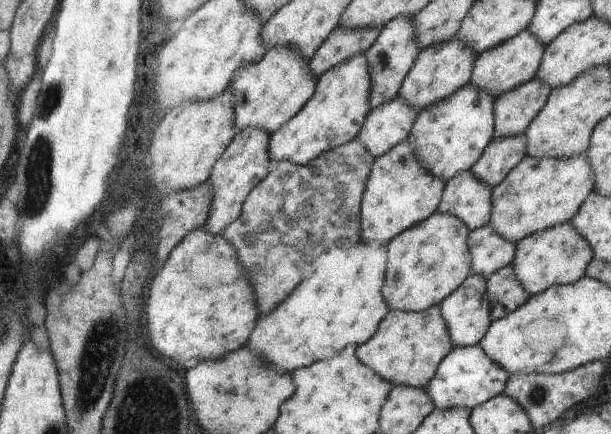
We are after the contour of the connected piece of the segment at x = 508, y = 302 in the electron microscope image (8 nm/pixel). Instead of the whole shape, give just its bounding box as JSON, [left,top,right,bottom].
[487,262,531,321]

